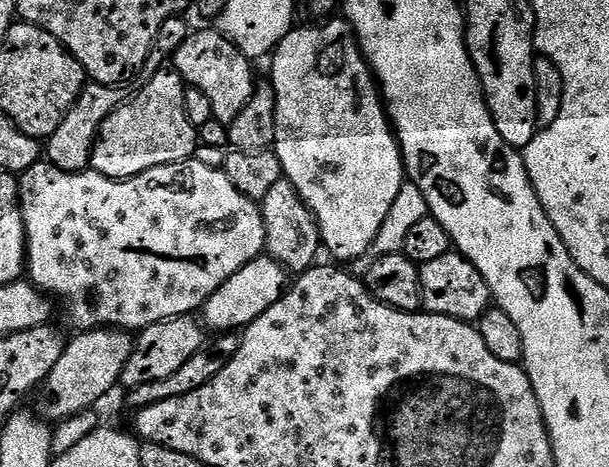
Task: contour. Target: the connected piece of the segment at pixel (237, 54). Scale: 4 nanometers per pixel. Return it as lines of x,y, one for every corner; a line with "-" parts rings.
195,30
180,45
172,57
173,70
189,86
200,89
208,101
212,101
212,113
221,123
230,124
240,117
240,109
248,105
256,86
251,60
239,47
235,47
220,31

